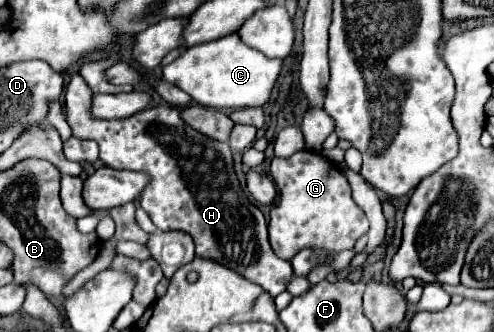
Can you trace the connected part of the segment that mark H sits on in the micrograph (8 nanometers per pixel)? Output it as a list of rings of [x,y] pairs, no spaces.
[[[72,71],[72,79],[66,85],[66,95],[64,95],[66,109],[68,109],[66,121],[72,129],[72,135],[78,139],[94,139],[100,147],[100,161],[104,165],[108,165],[112,169],[140,171],[150,177],[148,187],[144,187],[144,191],[140,193],[140,205],[150,215],[152,223],[160,231],[180,229],[180,231],[190,233],[196,243],[196,255],[224,263],[226,267],[238,271],[242,277],[260,285],[272,297],[280,295],[292,279],[292,265],[290,265],[290,261],[284,261],[274,255],[274,251],[268,243],[266,219],[258,207],[250,205],[250,201],[244,195],[240,181],[234,173],[234,159],[232,159],[230,145],[210,139],[210,137],[202,135],[200,131],[196,131],[194,127],[190,127],[182,119],[182,111],[168,105],[168,103],[160,103],[156,107],[146,109],[146,133],[144,133],[144,117],[142,115],[132,115],[132,117],[120,119],[120,121],[94,119],[90,115],[92,91],[90,89],[80,91],[80,85],[86,85],[86,81],[76,71]]]

